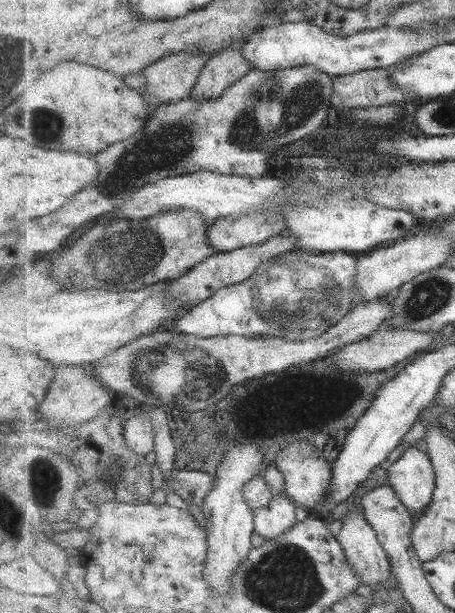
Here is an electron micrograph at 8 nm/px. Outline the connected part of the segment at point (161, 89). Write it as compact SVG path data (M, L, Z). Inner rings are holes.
M184 52L161 58L140 73L146 81L141 93L148 107L189 99L202 70L210 60L209 52Z

